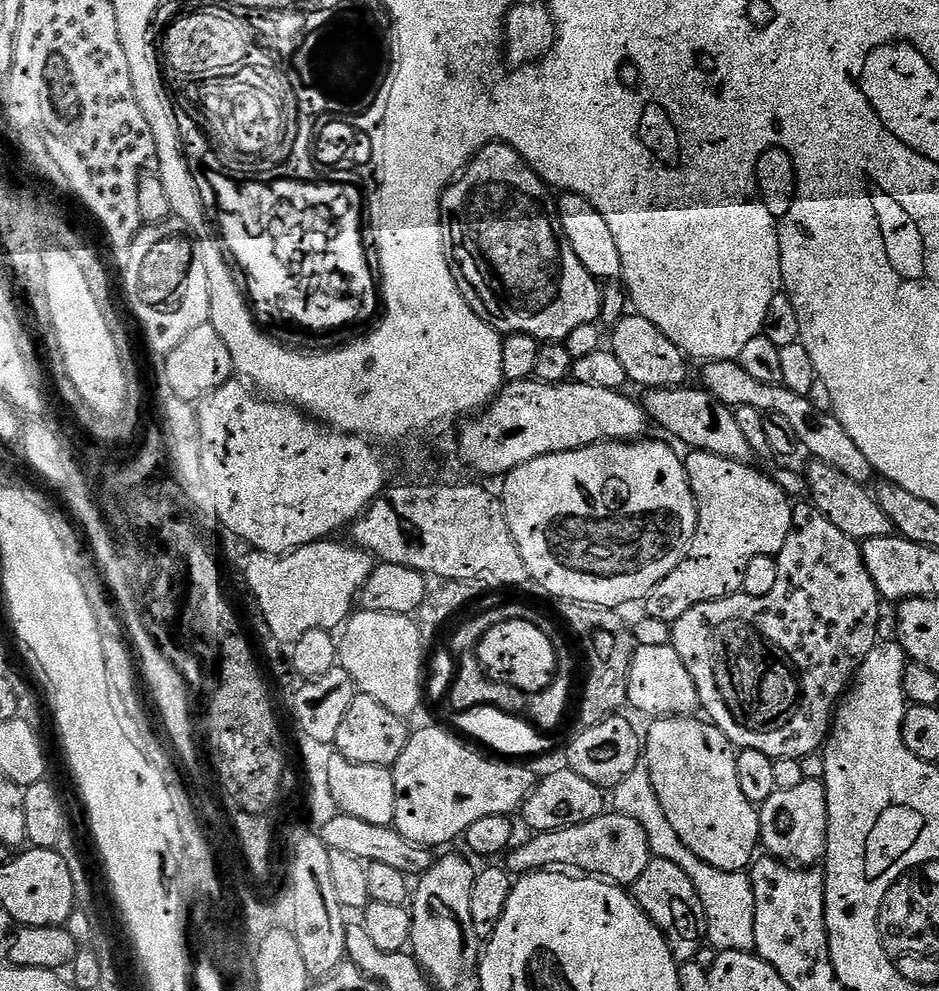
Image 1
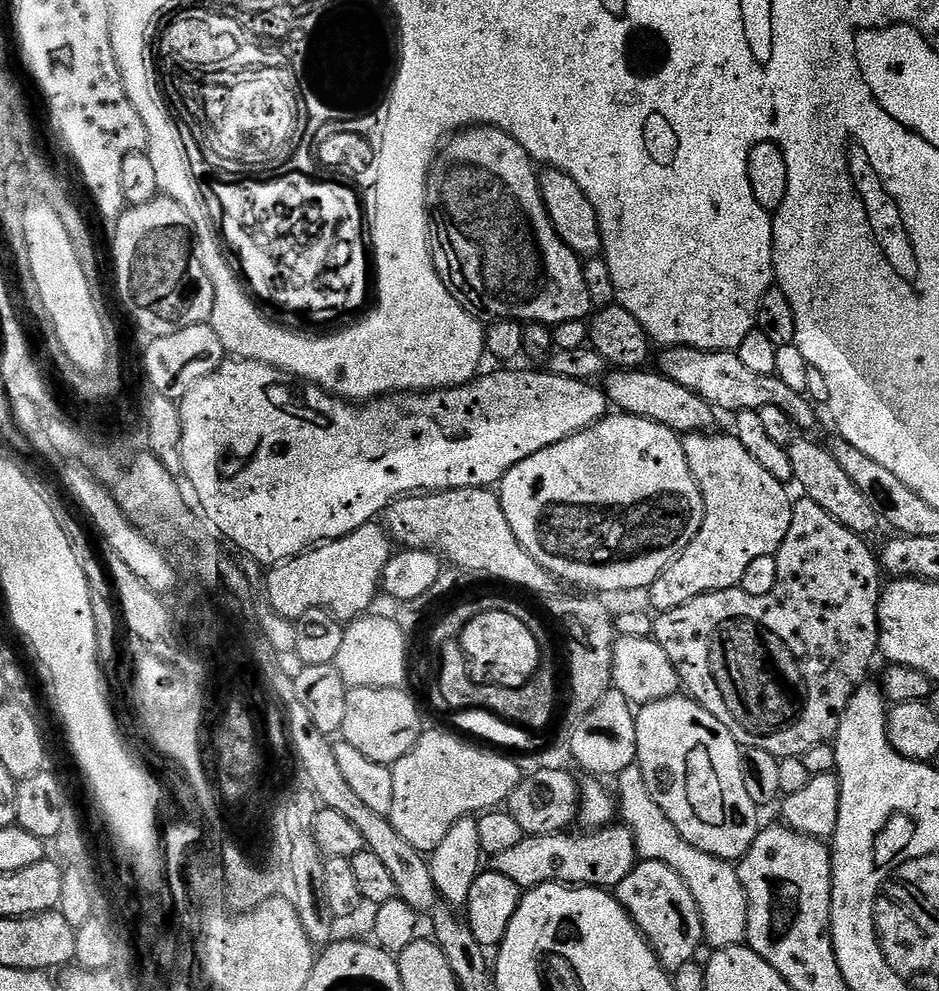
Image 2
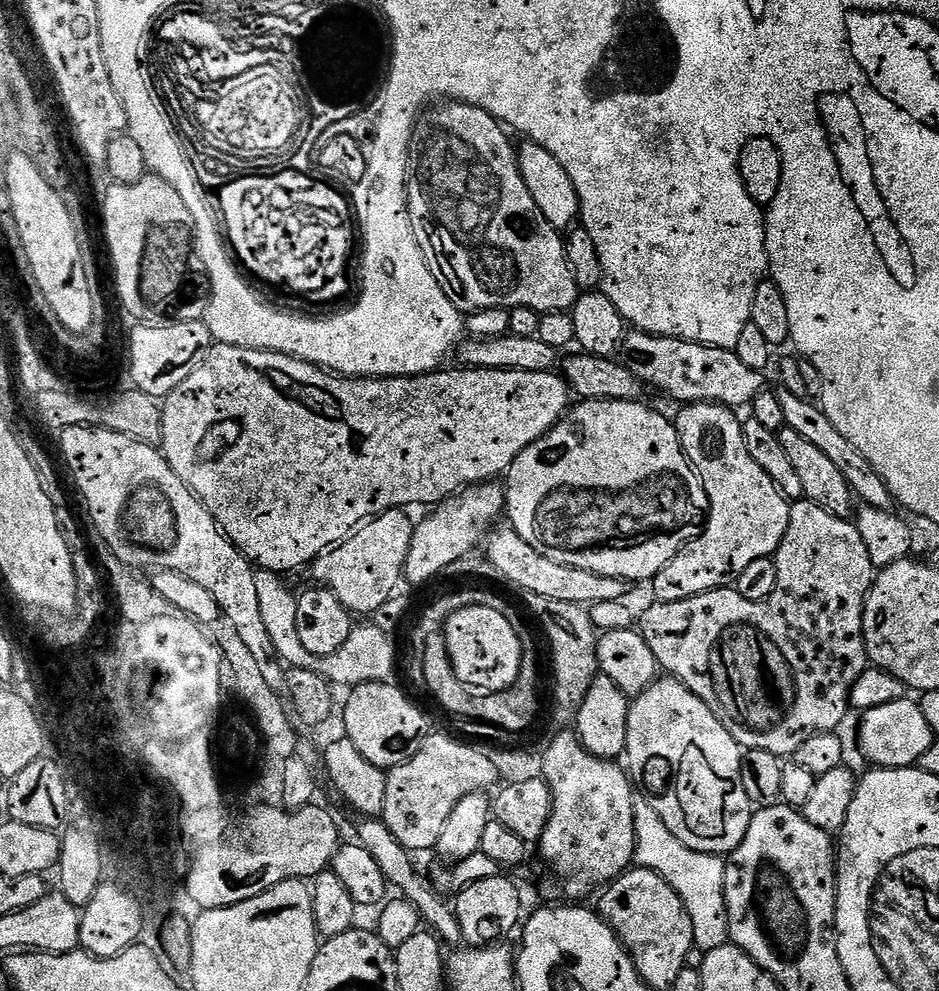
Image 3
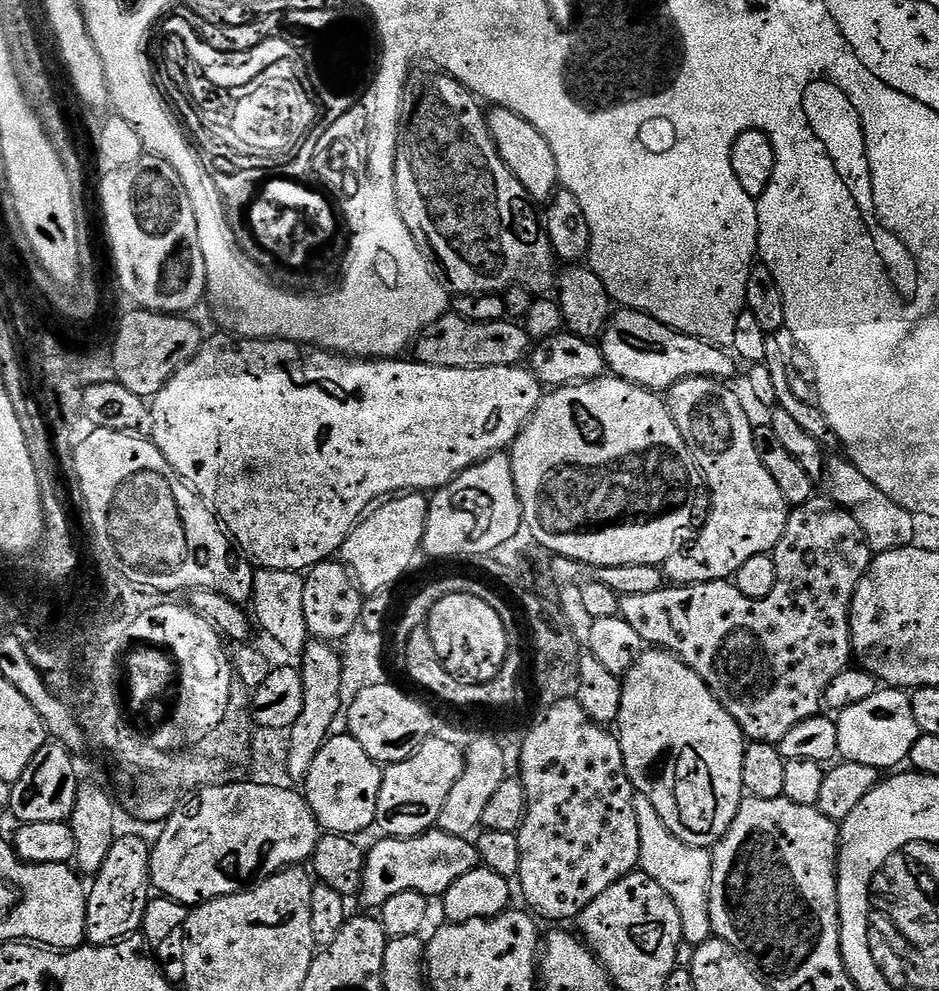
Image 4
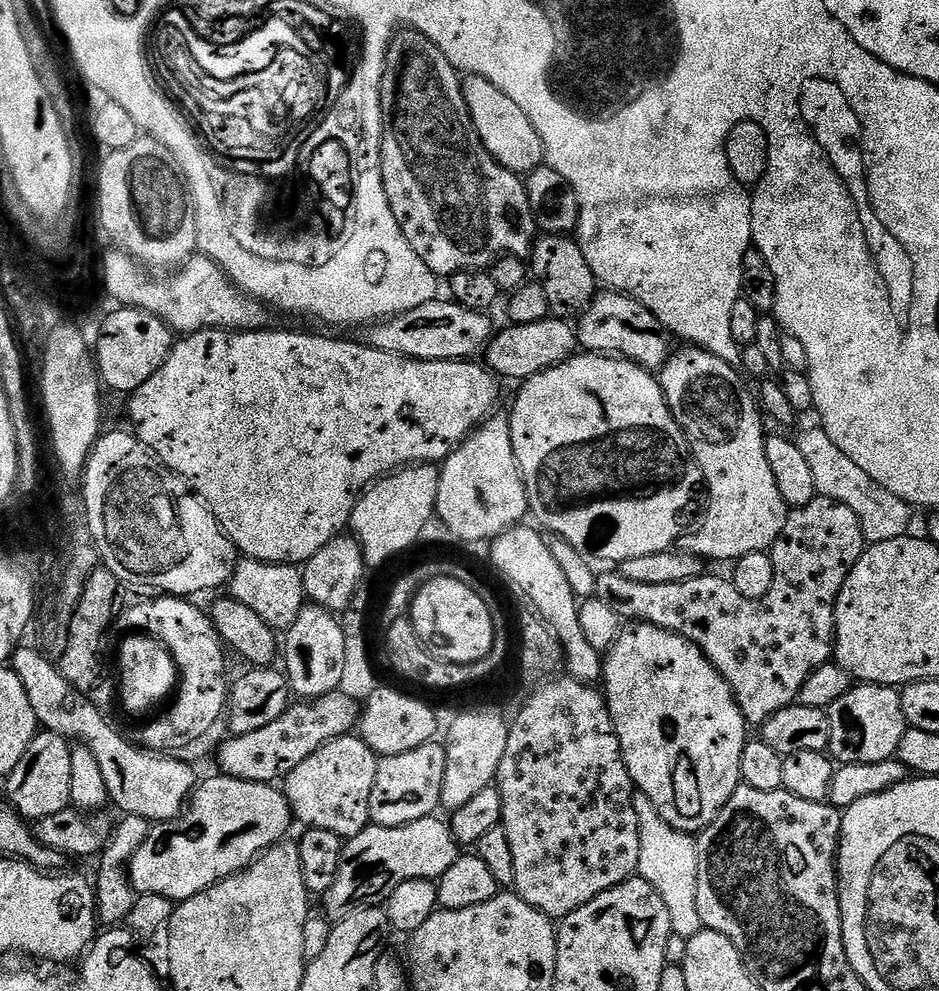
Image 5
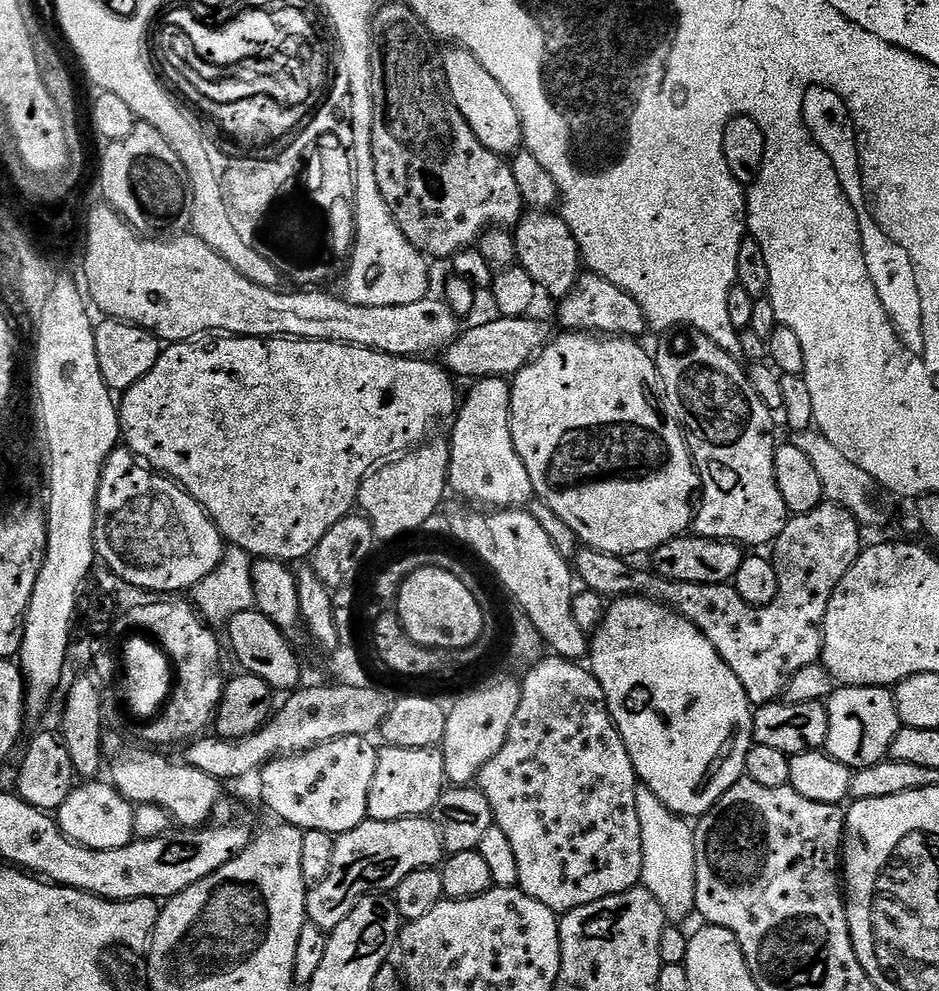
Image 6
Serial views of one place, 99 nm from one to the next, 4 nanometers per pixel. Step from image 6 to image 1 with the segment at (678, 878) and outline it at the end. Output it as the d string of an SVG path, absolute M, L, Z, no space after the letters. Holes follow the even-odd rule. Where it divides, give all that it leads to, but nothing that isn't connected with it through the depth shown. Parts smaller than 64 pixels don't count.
M641 762L622 778L622 782L614 785L610 792L610 804L613 809L626 818L634 818L650 838L650 850L657 860L669 860L682 870L686 870L686 878L694 882L694 890L698 890L698 898L702 898L702 906L706 910L708 919L707 943L716 947L717 953L722 952L752 952L756 946L754 938L754 914L756 903L754 902L754 890L752 878L747 871L727 872L718 870L702 858L695 856L692 851L678 838L674 826L666 819L662 810L662 802L658 802L658 794L654 790L654 782L650 782L650 770L647 764Z

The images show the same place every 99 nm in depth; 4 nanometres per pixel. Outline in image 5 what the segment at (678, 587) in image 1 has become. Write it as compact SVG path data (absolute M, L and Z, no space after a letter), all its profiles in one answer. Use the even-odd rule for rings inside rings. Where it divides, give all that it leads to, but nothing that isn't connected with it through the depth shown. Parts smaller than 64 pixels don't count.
M684 346L681 352L680 349L675 351L658 372L660 388L664 391L668 409L684 431L692 456L700 467L703 483L708 483L708 513L704 516L704 525L697 530L696 536L689 538L689 548L686 548L687 555L704 562L735 562L746 554L768 552L785 535L788 527L789 506L782 494L778 494L778 482L774 482L770 462L766 462L765 417L758 407L757 397L748 393L748 388L744 385L745 377L732 367L729 361L710 354L704 348Z

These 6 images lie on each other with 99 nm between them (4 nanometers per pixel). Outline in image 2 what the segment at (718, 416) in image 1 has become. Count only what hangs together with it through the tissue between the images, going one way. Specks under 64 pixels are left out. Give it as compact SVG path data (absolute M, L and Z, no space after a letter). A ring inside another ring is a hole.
M639 368L609 371L602 380L602 391L607 396L609 405L621 413L658 422L677 434L707 432L715 425L712 423L715 422L717 413L712 405L698 394L686 390L686 386L678 386L678 382L663 372L648 371Z

